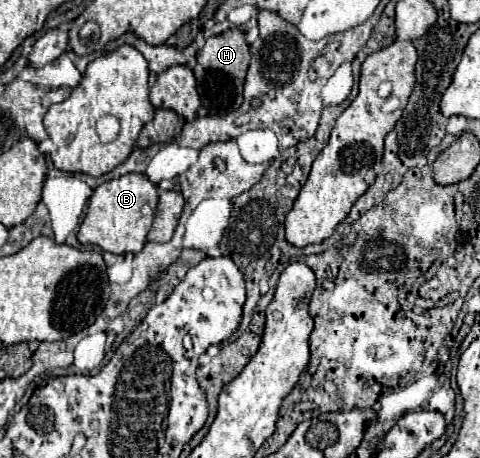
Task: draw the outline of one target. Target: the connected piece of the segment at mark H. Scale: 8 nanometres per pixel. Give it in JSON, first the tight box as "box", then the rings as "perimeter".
{"box":[194,29,250,115],"perimeter":[[[228,29],[220,35],[206,39],[204,47],[198,53],[198,65],[194,67],[194,75],[198,81],[202,107],[210,115],[228,115],[242,105],[242,87],[248,65],[250,65],[250,51],[244,41],[244,31]]]}

